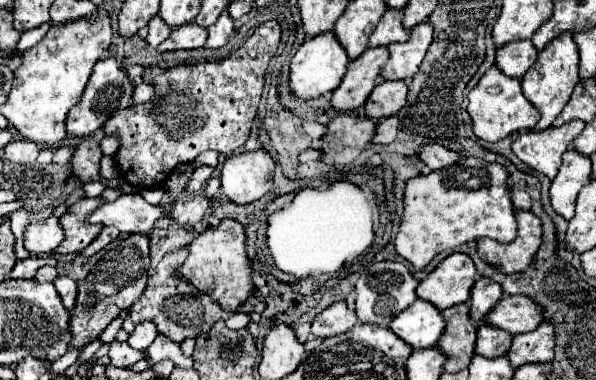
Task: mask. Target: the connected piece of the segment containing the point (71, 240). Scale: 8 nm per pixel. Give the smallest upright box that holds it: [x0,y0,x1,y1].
[56,199,102,255]

